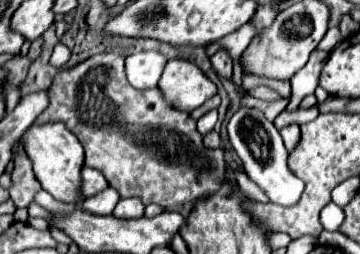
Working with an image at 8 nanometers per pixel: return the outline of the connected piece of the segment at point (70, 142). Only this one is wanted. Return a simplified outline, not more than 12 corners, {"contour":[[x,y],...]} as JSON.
{"contour":[[63,123],[31,125],[21,143],[41,187],[77,203],[83,147]]}

